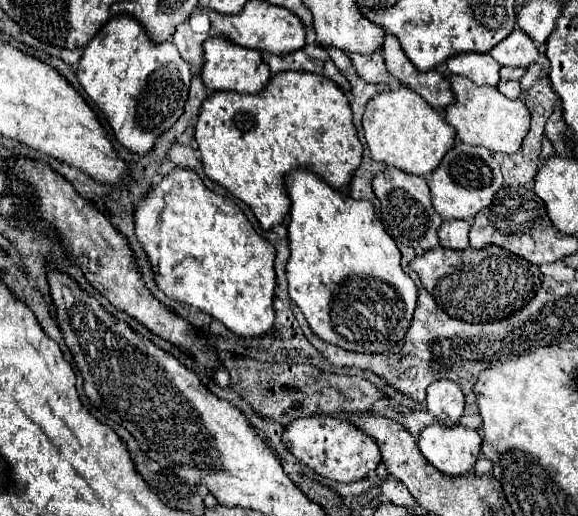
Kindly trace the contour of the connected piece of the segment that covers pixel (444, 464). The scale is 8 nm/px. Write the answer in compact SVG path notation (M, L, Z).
M442 423L428 425L418 439L418 447L428 463L448 477L460 477L474 469L480 457L480 443L478 431L464 425L446 427Z

